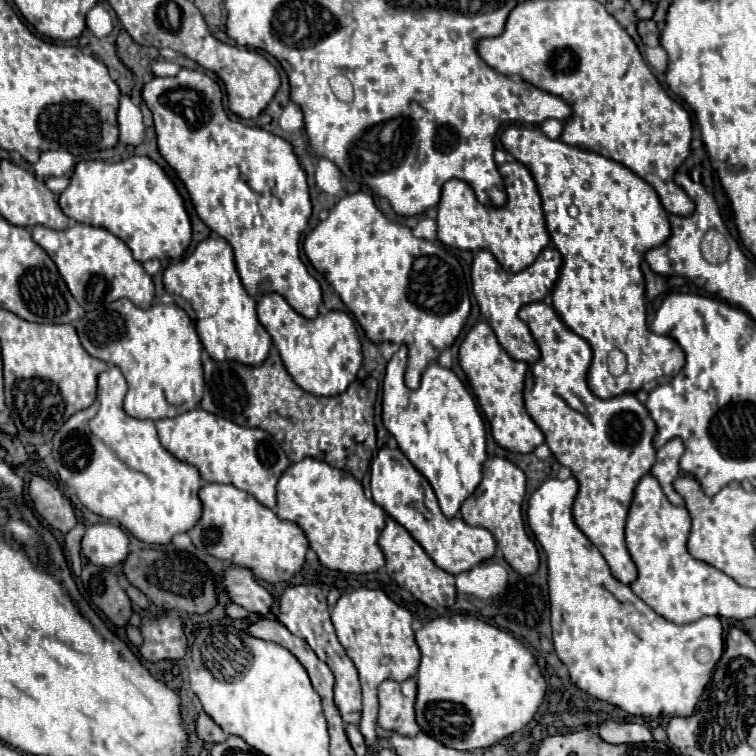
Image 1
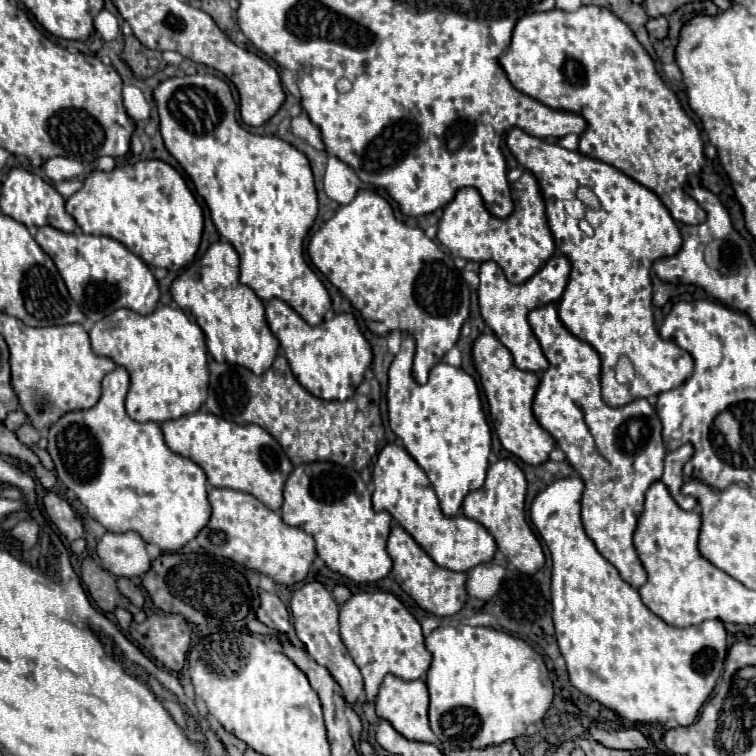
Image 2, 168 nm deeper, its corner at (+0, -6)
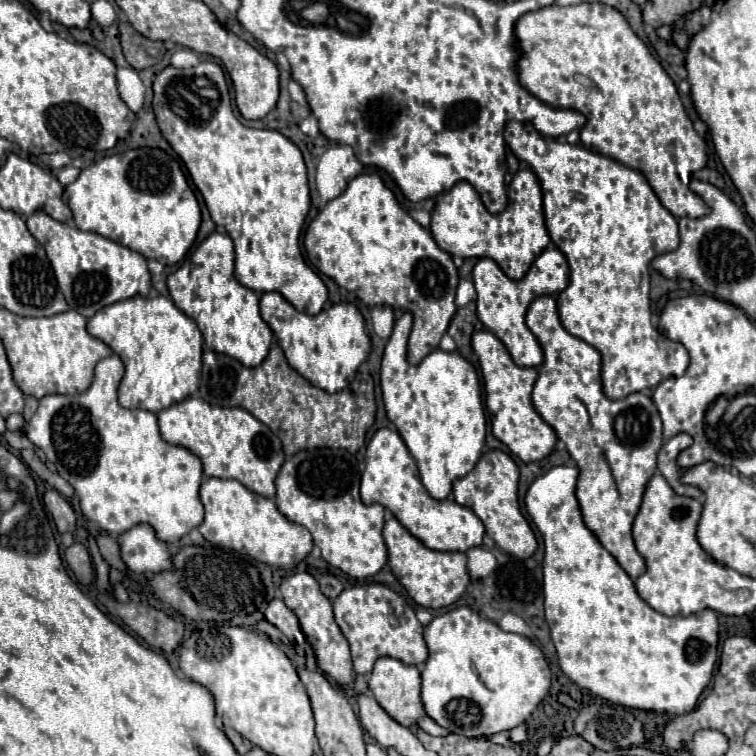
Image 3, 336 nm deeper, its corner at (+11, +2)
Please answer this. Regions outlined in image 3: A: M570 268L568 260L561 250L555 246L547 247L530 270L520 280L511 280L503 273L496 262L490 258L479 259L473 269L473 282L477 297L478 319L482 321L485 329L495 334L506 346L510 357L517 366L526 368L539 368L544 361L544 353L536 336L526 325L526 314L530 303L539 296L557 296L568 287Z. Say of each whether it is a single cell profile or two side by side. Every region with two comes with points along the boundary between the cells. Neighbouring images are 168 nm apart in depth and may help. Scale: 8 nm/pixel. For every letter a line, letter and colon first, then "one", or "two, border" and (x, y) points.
A: one

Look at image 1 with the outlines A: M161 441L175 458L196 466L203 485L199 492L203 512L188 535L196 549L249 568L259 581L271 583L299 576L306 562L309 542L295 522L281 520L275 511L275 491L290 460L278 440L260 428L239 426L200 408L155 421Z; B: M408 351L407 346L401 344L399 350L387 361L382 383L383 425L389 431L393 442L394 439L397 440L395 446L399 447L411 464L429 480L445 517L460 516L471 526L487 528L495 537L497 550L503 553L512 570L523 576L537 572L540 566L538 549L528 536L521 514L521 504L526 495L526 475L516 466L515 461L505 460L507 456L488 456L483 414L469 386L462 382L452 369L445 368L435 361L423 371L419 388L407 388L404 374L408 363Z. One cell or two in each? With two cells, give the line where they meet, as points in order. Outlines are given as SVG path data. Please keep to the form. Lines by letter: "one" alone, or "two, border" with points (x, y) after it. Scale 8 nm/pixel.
A: two, border (203, 482), (230, 483), (249, 492), (261, 503), (274, 509)
B: two, border (488, 456), (482, 464), (480, 481), (460, 504), (459, 515)

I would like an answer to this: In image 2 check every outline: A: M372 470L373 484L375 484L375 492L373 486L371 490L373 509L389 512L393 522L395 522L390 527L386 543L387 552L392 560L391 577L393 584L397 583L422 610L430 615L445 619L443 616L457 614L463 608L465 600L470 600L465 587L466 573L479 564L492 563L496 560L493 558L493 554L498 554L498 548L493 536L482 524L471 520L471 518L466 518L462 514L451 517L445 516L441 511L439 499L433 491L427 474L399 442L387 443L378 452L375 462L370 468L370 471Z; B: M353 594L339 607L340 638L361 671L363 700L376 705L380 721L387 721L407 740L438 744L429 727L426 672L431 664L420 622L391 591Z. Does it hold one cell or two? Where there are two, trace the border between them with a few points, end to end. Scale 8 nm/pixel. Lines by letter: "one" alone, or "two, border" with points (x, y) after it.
A: two, border (394, 523), (399, 524), (438, 565), (465, 573)
B: two, border (424, 678), (408, 680), (389, 673), (380, 683), (374, 699), (375, 702)

